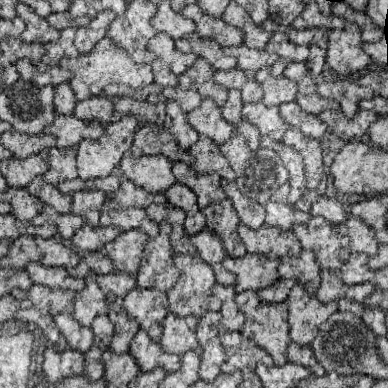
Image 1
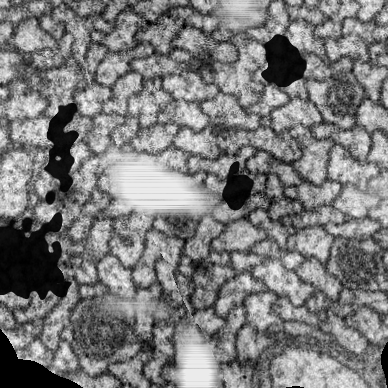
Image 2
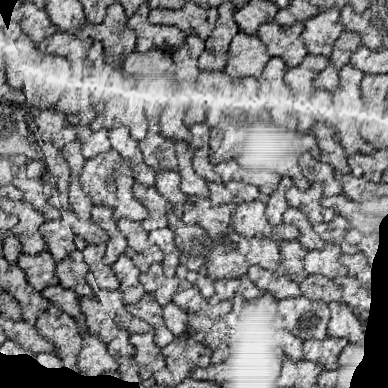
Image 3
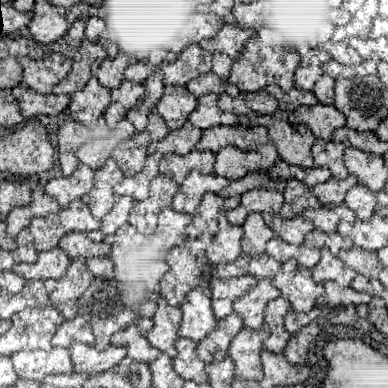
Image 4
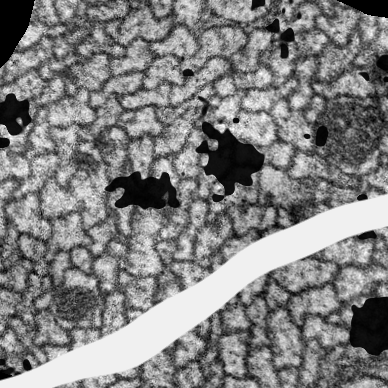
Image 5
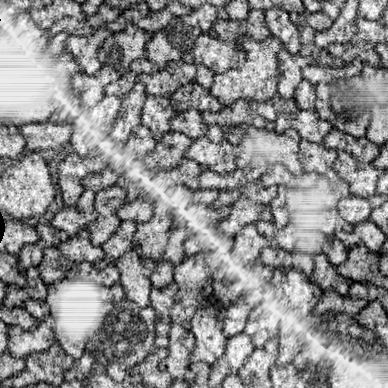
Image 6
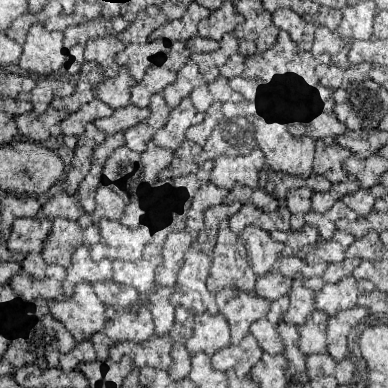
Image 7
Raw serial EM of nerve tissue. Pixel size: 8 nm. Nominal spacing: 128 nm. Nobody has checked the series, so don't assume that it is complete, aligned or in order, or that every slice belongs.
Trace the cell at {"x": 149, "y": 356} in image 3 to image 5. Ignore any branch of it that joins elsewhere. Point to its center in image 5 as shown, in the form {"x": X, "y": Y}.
{"x": 40, "y": 142}

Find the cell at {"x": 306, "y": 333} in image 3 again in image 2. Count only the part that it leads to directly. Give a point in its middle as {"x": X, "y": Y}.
{"x": 339, "y": 98}

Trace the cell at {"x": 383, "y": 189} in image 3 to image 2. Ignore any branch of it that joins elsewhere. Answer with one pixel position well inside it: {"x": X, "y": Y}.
{"x": 359, "y": 264}

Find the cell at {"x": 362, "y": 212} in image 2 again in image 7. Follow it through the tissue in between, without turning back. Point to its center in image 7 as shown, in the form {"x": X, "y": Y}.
{"x": 363, "y": 203}

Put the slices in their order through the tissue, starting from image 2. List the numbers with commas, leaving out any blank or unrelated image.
2, 5, 6, 4, 1, 7, 3

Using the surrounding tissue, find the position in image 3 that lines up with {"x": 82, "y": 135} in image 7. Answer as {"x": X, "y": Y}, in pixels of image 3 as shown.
{"x": 41, "y": 180}

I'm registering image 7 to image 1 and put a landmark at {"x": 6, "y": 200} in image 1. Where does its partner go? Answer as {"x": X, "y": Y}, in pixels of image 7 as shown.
{"x": 381, "y": 200}

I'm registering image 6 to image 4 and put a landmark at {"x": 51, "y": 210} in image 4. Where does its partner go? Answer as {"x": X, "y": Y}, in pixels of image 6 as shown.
{"x": 58, "y": 240}

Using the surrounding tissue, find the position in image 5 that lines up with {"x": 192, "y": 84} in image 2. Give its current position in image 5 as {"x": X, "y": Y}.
{"x": 113, "y": 153}

